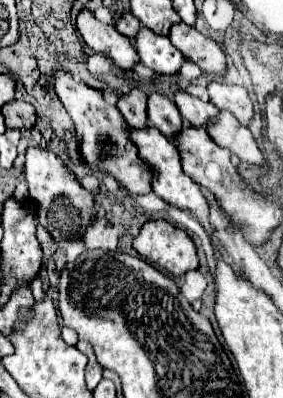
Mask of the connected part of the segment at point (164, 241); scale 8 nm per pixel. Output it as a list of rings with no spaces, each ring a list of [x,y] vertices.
[[[151,220],[141,228],[133,248],[145,262],[171,274],[173,278],[183,276],[189,270],[199,268],[197,248],[187,232],[175,228],[165,220]]]

